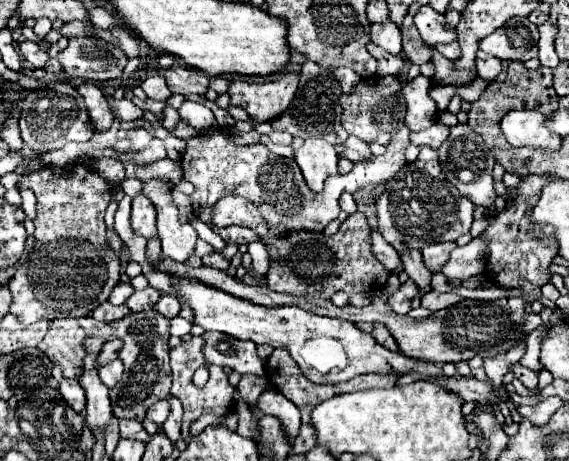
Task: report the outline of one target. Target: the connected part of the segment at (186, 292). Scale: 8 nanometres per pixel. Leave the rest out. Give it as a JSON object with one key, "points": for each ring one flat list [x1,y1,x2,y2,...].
{"points":[[172,279,172,287,178,291,178,299,186,303,194,313,194,325,206,331,220,331,240,341,254,341,256,345,284,347,290,351,292,359,298,363,300,371,312,383,340,383,362,373,396,373,404,375,408,371,428,373,430,377,440,375,442,369,432,363,422,363,410,359,402,353,388,351,378,345,370,333,364,333,354,323,344,319,322,317,300,307,262,307,252,301,234,297,216,287,208,287,196,279]]}

